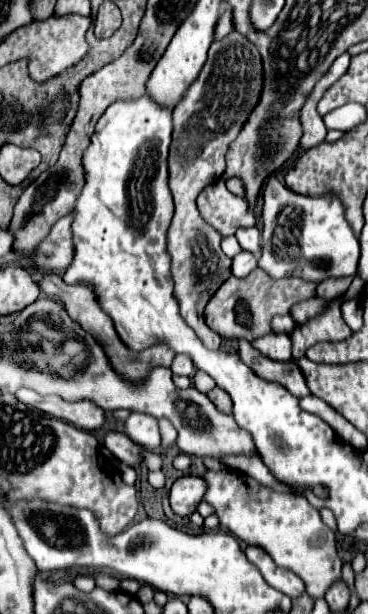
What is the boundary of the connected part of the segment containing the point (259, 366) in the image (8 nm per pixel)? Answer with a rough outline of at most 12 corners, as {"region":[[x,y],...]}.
{"region":[[247,340],[239,342],[243,362],[263,380],[285,386],[293,396],[309,394],[295,358],[275,362]]}

